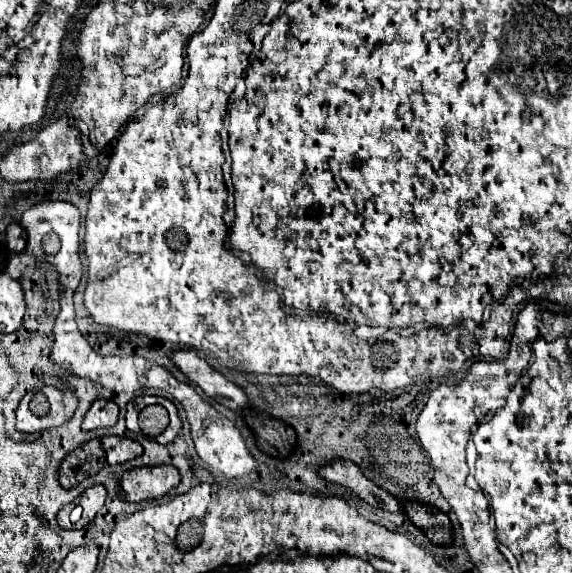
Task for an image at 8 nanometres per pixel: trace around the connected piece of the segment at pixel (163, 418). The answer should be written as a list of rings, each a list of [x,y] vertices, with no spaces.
[[[150,396],[148,402],[152,406],[146,406],[142,412],[140,412],[140,430],[150,436],[150,438],[156,438],[158,434],[162,434],[168,426],[168,412],[164,406],[160,404],[172,404],[168,398],[162,398],[162,396]]]

